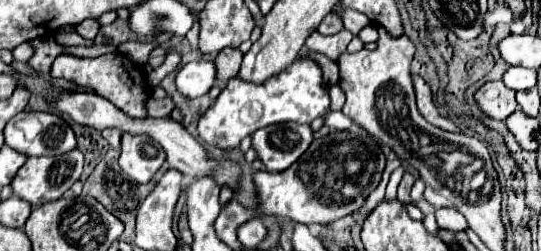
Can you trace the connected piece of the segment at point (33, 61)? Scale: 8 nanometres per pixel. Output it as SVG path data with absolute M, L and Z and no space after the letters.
M37 37L37 39L29 41L29 43L31 43L31 47L35 49L33 57L29 59L29 65L31 65L37 73L51 75L51 63L53 63L53 59L55 59L61 51L65 51L65 47L59 45L59 43L55 43L53 37L47 37L47 39Z

